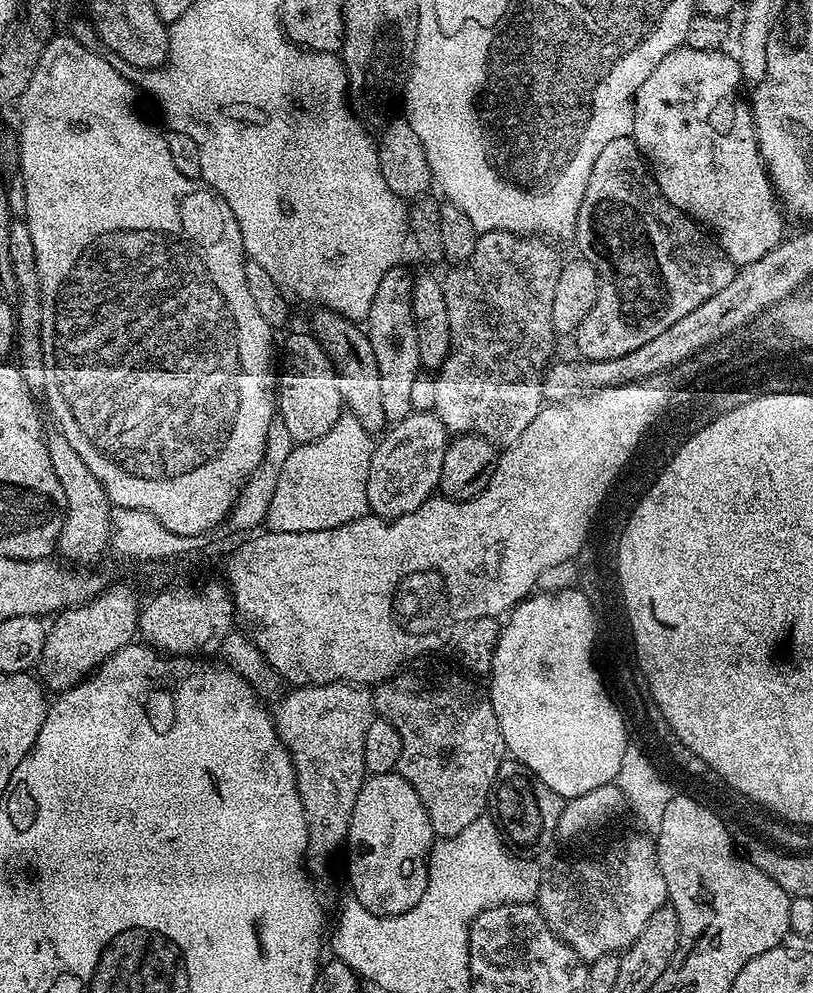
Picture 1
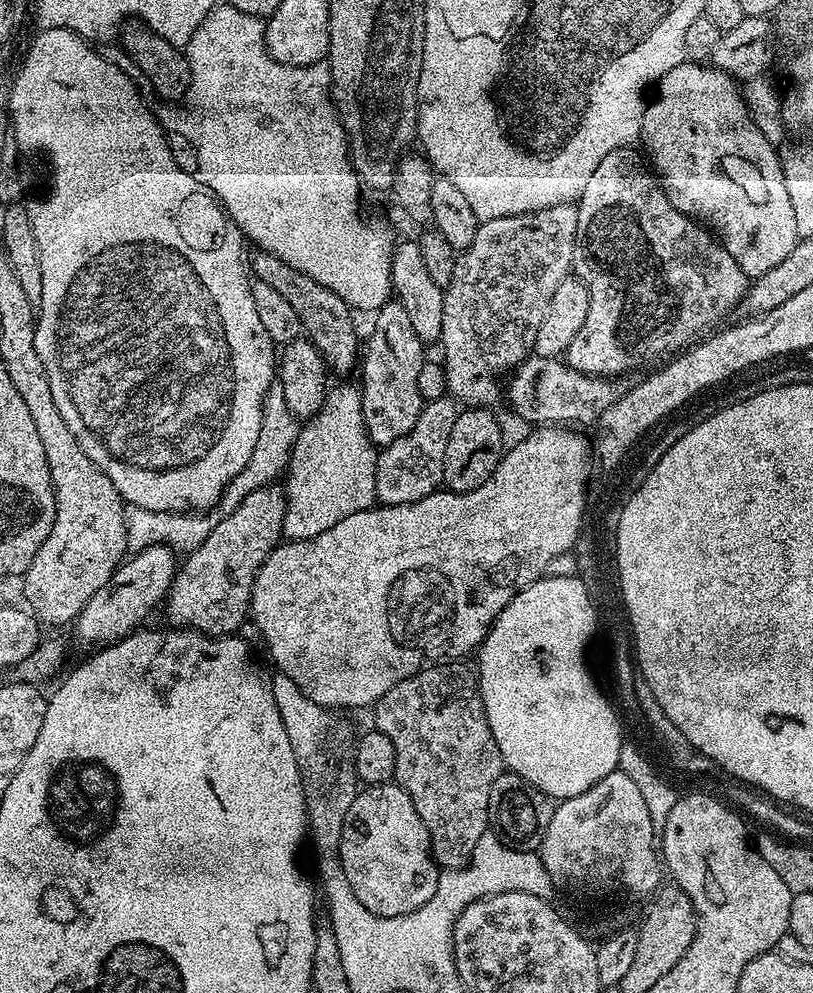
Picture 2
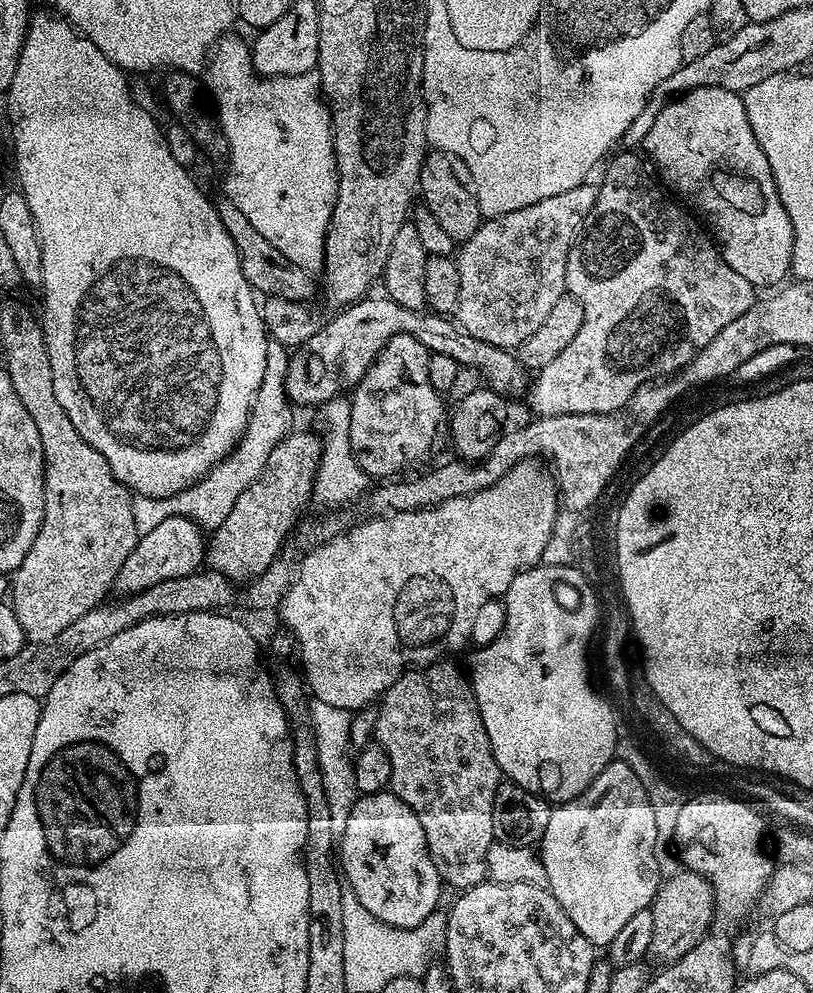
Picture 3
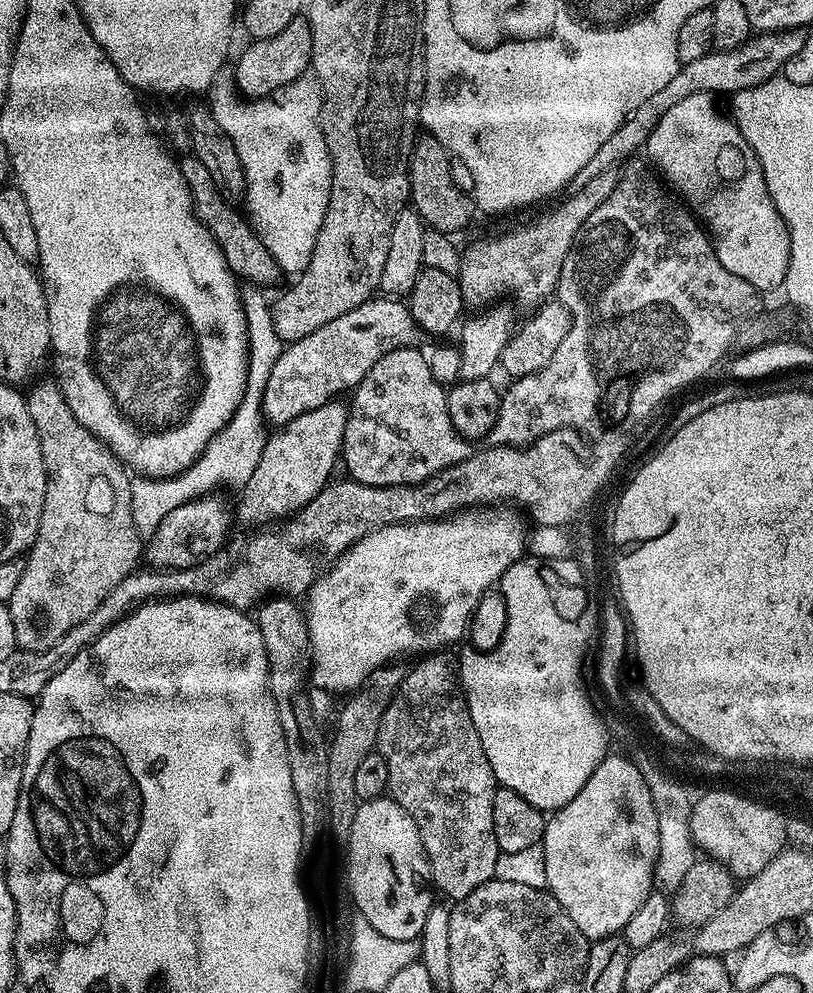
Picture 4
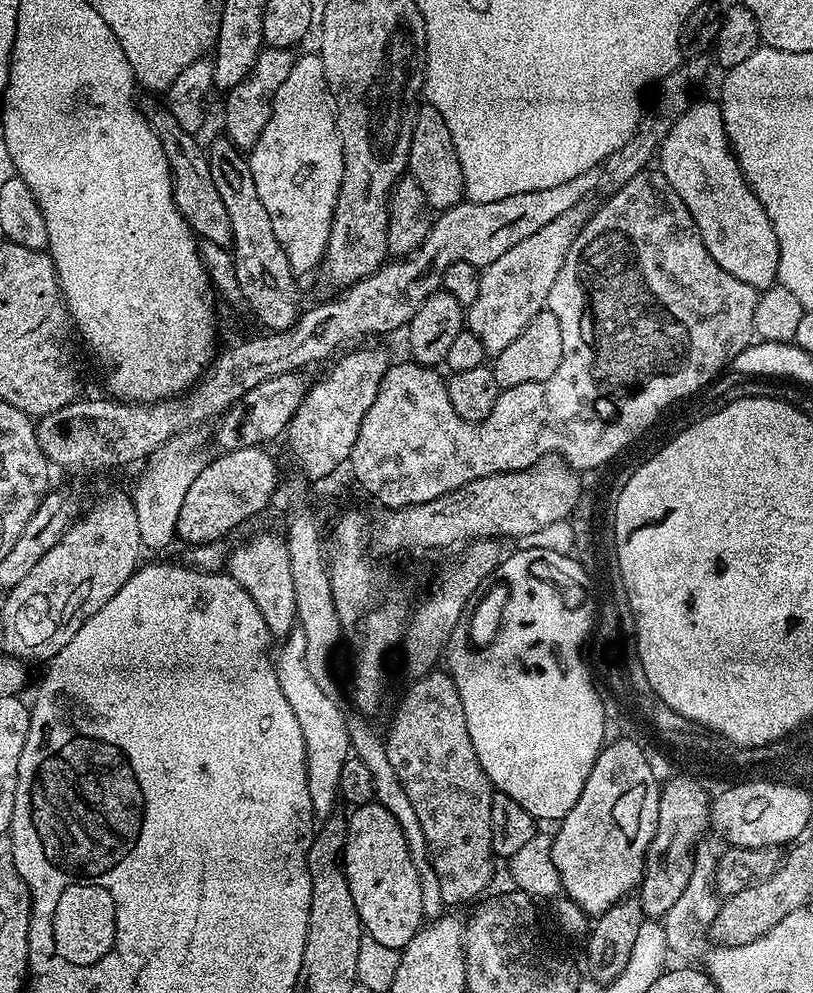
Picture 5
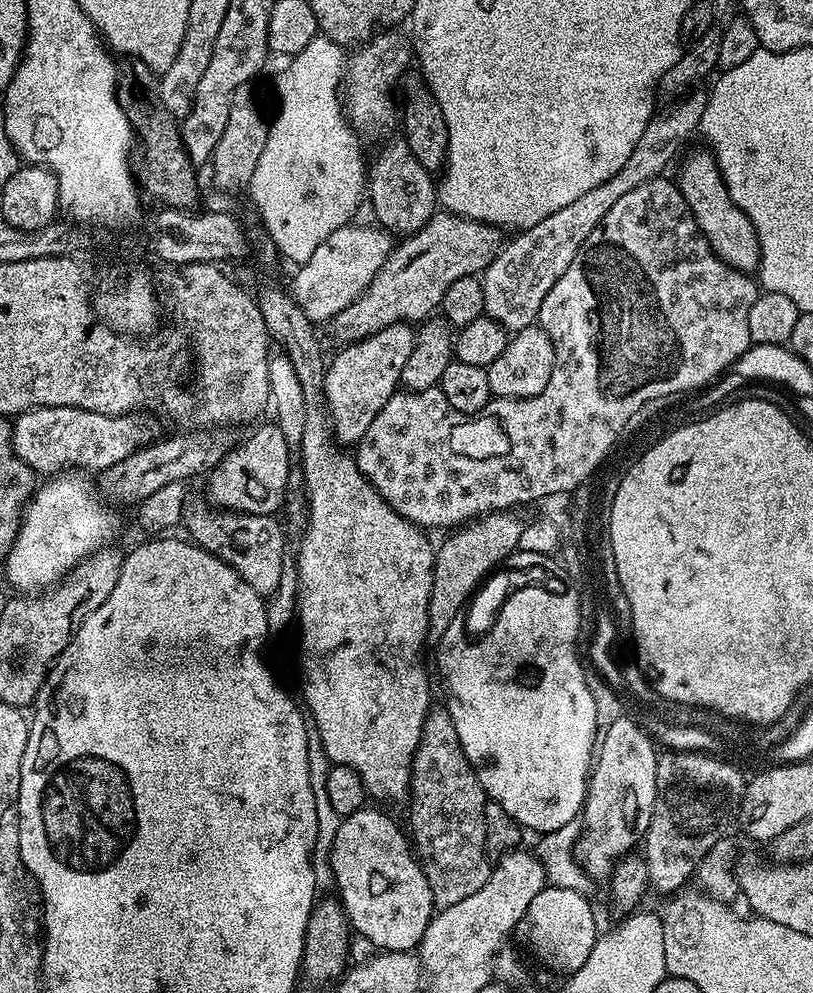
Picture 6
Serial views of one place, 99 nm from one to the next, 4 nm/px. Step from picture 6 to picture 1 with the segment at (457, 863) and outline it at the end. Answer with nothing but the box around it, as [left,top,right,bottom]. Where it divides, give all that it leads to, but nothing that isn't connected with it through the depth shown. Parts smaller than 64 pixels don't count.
[372,662,506,838]

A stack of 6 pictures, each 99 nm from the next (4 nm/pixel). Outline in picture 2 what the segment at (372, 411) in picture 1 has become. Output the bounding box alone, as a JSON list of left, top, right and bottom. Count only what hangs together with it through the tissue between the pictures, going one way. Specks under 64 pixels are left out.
[250,251,362,373]

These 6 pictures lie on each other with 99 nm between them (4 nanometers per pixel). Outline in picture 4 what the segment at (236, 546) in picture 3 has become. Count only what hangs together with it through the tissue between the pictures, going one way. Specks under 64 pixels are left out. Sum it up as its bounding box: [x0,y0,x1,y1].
[240,399,349,522]

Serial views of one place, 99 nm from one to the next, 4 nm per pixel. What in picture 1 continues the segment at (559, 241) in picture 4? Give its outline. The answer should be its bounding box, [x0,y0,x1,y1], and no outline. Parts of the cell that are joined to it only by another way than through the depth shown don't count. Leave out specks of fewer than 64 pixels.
[432,232,562,446]

